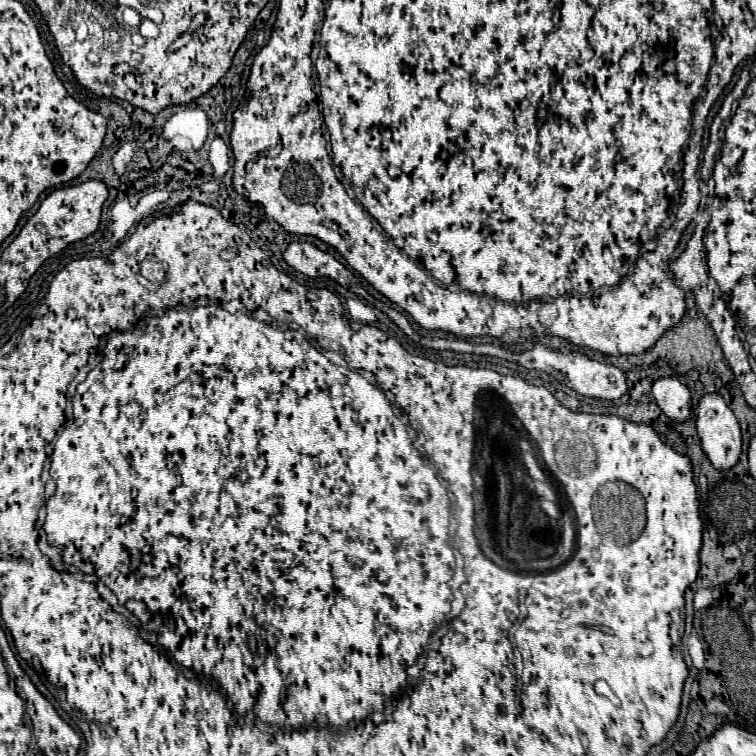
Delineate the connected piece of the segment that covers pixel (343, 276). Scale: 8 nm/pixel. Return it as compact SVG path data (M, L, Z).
M308 241L290 243L288 249L284 251L284 261L308 277L314 277L316 271L316 275L320 277L330 277L344 287L352 287L348 283L348 269L332 253L318 249L314 243Z

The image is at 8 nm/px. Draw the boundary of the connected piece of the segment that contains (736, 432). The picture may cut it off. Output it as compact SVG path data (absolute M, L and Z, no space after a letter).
M720 393L704 395L696 409L696 431L704 453L716 469L730 469L742 451L740 425Z

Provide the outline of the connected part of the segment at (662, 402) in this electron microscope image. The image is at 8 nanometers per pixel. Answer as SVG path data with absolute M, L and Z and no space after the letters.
M676 377L658 379L652 385L652 395L656 397L658 407L672 421L686 421L690 415L690 391Z

